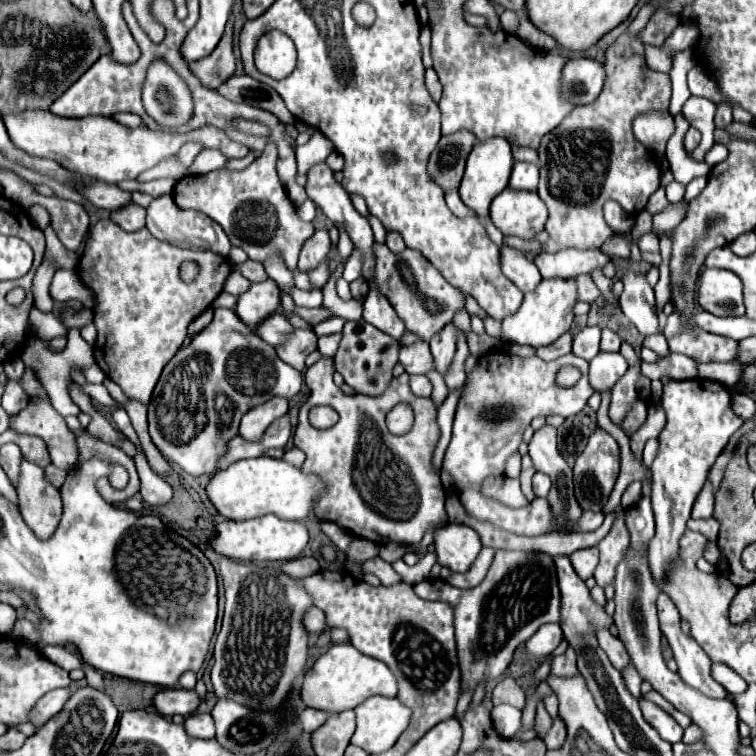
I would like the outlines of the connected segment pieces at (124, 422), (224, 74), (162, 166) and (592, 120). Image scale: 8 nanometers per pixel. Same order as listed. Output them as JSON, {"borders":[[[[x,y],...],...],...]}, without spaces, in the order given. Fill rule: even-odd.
{"borders":[[[[118,406],[114,412],[112,412],[112,418],[114,418],[114,424],[116,424],[116,428],[126,436],[126,438],[130,438],[136,446],[140,446],[140,442],[138,442],[138,436],[136,436],[136,430],[132,428],[132,424],[130,424],[130,418],[128,418],[128,414],[126,414],[126,410],[122,408],[122,406]]],[[[230,16],[220,44],[210,56],[204,56],[190,64],[192,72],[208,88],[218,88],[222,82],[236,74],[236,56],[234,56],[234,16]]],[[[172,156],[172,158],[168,158],[166,162],[160,162],[156,168],[140,174],[138,182],[150,182],[150,180],[164,178],[164,176],[172,176],[174,180],[180,180],[184,174],[186,174],[186,168],[180,166],[180,162],[176,160],[176,156]]],[[[622,34],[606,50],[606,84],[602,94],[592,104],[576,106],[556,130],[542,138],[538,148],[538,196],[548,206],[546,232],[550,234],[548,242],[544,242],[544,252],[600,248],[614,236],[614,230],[602,216],[602,204],[616,200],[628,214],[641,213],[648,198],[658,190],[660,166],[654,154],[636,142],[632,120],[648,110],[668,110],[670,78],[654,70],[644,72],[642,64],[644,44],[636,36]]]]}

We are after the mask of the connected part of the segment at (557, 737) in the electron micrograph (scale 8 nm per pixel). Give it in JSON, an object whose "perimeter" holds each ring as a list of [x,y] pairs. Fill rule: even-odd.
{"perimeter":[[[556,716],[554,722],[552,722],[552,728],[548,730],[548,734],[542,740],[544,740],[544,744],[546,744],[548,750],[558,750],[564,744],[564,738],[566,738],[564,720],[560,720],[560,716]]]}

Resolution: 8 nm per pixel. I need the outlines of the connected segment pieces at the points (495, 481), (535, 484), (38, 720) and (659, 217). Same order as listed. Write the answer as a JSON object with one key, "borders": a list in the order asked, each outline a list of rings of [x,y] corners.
{"borders":[[[[488,478],[482,486],[482,492],[486,496],[492,496],[496,500],[500,500],[506,506],[526,506],[528,500],[524,498],[522,490],[520,490],[520,482],[512,480],[512,478]]],[[[536,472],[536,474],[534,474],[534,478],[532,478],[532,488],[534,488],[534,494],[536,494],[536,496],[546,498],[550,486],[552,486],[552,482],[550,482],[550,478],[548,478],[546,474],[542,474],[542,472]]],[[[58,688],[58,690],[48,692],[44,698],[38,700],[34,710],[30,712],[30,722],[34,726],[44,726],[52,716],[56,716],[64,708],[70,696],[72,696],[70,688]]],[[[676,202],[676,204],[668,204],[662,212],[658,212],[654,216],[654,230],[662,232],[662,230],[670,230],[674,226],[678,226],[684,218],[686,218],[686,210],[688,210],[688,202]]]]}

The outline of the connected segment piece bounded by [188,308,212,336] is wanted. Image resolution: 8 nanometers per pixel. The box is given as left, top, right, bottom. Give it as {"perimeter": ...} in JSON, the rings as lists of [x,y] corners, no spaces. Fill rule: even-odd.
{"perimeter":[[[208,308],[208,310],[204,310],[190,326],[188,326],[188,334],[192,336],[192,334],[196,334],[196,332],[200,332],[200,330],[204,330],[208,324],[212,322],[212,308]]]}

